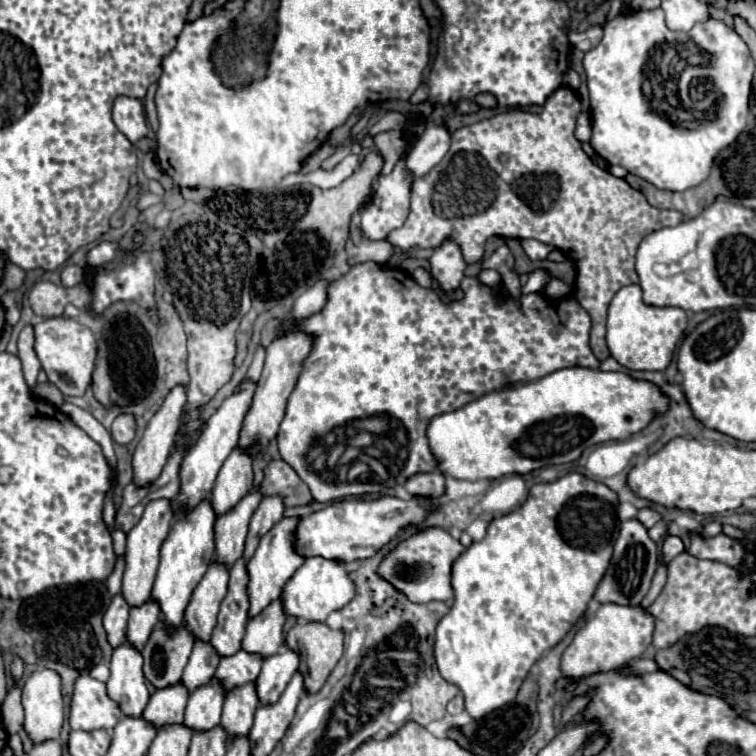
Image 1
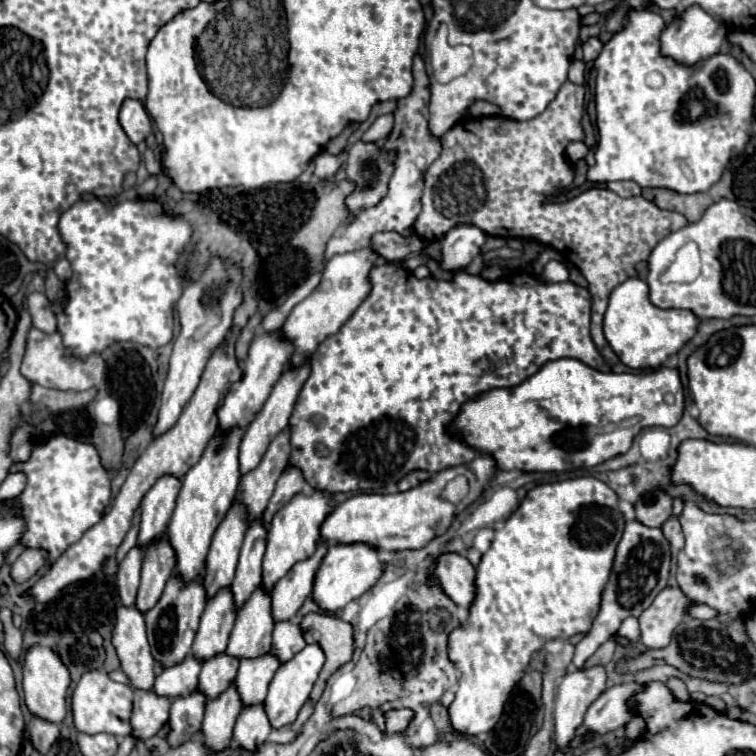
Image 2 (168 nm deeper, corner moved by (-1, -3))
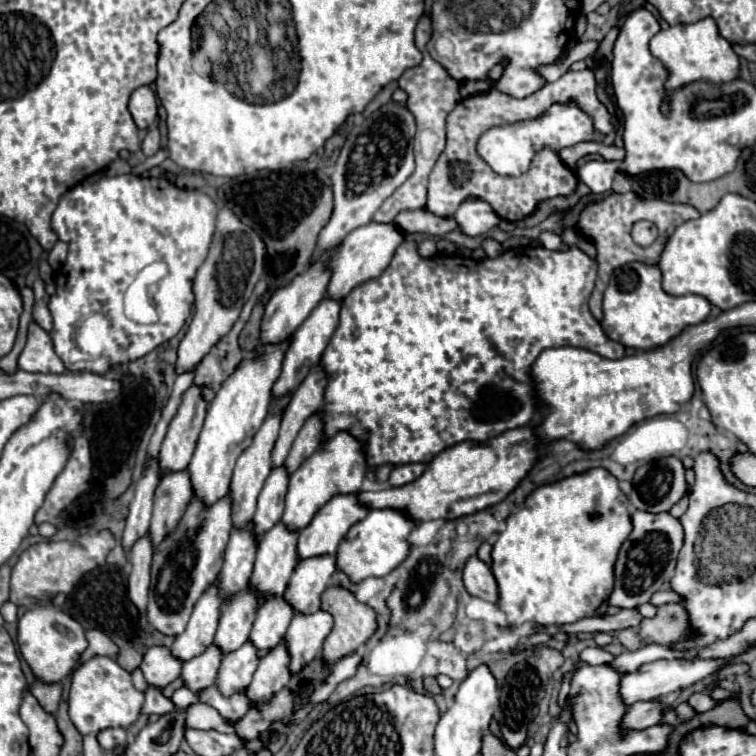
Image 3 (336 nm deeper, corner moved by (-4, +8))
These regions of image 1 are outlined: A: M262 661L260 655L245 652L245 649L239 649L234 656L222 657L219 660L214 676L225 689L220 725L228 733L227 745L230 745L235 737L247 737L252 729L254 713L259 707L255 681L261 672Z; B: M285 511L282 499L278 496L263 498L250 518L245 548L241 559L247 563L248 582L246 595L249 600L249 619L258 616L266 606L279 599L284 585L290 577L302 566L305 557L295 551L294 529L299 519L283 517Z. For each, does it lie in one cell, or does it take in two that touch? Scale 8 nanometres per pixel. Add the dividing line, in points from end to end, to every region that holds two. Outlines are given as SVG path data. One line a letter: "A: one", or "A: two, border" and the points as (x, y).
A: two, border (254, 683), (240, 684), (225, 693)
B: two, border (282, 516), (259, 540), (254, 553), (247, 563)

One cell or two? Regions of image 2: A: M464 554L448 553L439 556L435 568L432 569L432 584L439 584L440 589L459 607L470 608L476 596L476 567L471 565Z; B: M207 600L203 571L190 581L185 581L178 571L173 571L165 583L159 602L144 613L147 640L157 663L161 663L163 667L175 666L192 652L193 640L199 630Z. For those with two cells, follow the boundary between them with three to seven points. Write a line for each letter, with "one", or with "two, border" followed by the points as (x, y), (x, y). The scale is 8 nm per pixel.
A: one
B: one

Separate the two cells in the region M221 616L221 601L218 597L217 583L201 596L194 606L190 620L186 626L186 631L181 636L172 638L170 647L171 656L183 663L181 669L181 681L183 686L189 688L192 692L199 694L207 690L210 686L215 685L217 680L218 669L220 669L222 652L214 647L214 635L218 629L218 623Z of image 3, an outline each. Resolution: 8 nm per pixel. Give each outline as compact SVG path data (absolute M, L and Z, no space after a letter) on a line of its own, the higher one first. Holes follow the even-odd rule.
M214 583L194 606L186 631L181 636L172 638L171 656L182 663L201 656L213 643L220 616L221 601L217 583Z
M212 643L201 656L183 663L181 669L183 686L199 694L215 685L221 660L223 660L222 652L219 652Z

